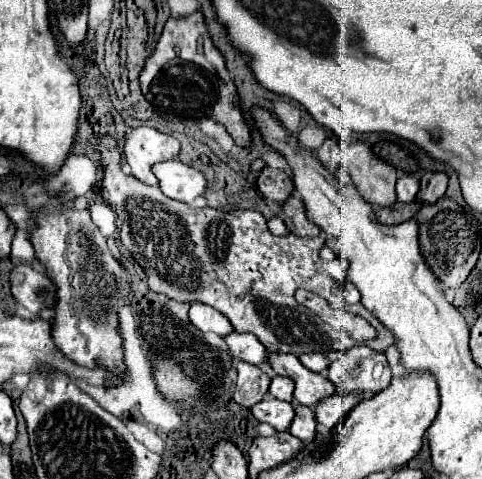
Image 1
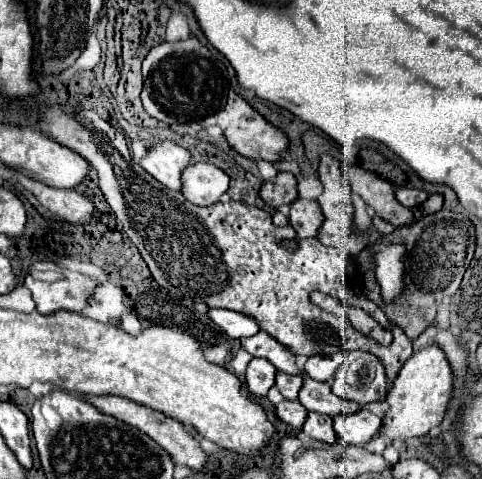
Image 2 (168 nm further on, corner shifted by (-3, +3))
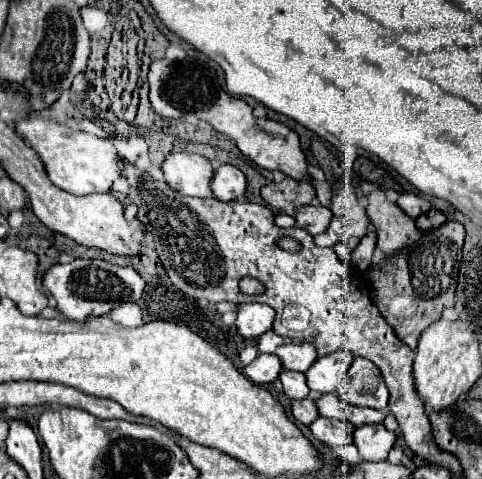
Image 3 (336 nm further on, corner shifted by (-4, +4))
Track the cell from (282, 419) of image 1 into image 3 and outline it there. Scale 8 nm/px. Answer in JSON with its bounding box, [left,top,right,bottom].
[291,398,319,426]

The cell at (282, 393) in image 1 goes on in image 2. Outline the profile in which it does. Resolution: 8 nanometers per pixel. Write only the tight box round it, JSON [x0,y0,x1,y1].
[276,373,302,399]

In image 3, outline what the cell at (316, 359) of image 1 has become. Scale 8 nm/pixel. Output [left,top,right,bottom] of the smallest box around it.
[305,352,353,394]

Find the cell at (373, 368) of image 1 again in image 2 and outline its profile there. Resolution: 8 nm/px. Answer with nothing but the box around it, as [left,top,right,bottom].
[332,351,388,405]

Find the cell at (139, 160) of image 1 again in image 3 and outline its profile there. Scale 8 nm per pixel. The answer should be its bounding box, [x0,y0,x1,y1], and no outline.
[163,152,213,198]

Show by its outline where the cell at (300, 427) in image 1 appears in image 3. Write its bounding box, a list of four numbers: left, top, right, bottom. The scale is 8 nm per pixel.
[309,416,353,448]

